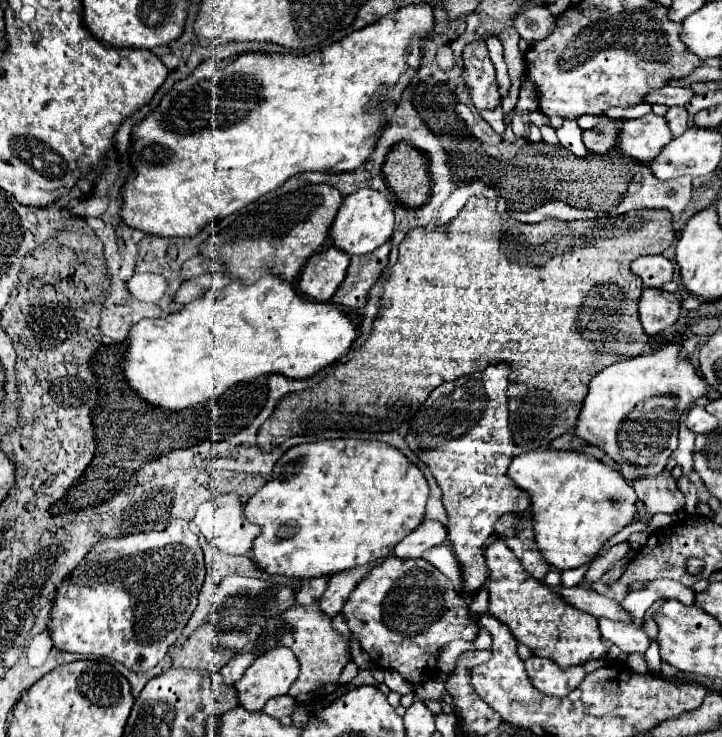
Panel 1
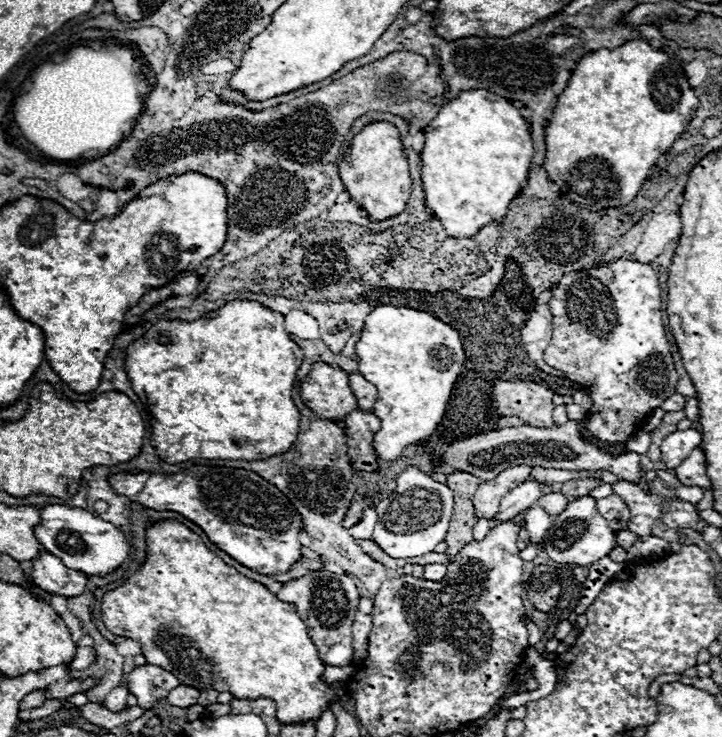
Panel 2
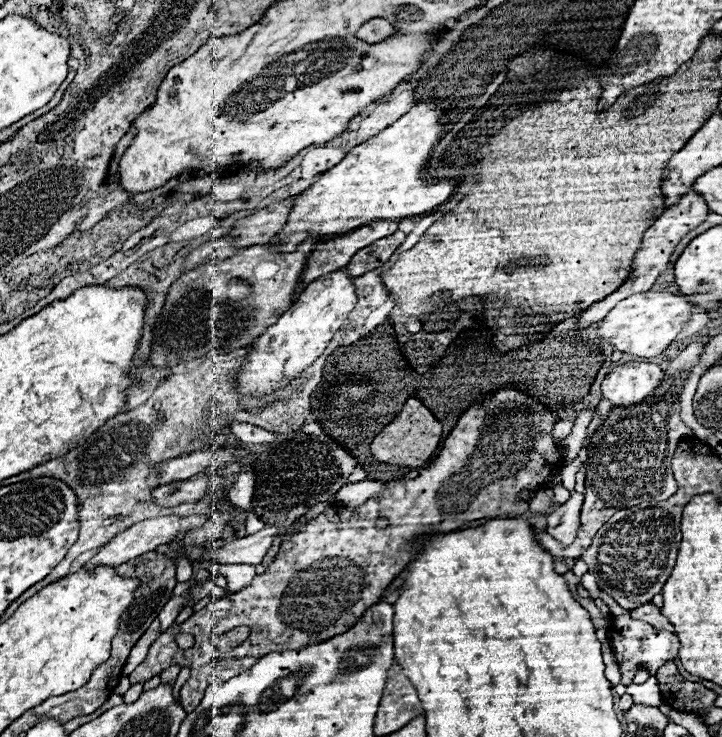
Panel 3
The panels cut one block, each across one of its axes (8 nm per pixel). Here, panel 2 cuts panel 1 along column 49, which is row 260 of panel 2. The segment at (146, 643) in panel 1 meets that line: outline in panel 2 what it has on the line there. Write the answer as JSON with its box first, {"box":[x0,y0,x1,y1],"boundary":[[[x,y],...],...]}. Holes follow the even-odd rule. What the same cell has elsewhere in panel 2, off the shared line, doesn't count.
{"box":[544,260,678,444],"boundary":[[[616,260],[602,268],[588,268],[580,272],[566,274],[554,288],[550,300],[554,334],[544,352],[546,364],[562,370],[572,382],[584,386],[592,398],[592,408],[588,410],[584,436],[594,438],[602,444],[626,444],[626,440],[642,426],[654,408],[660,408],[666,398],[676,392],[678,374],[672,362],[670,342],[666,338],[662,322],[662,290],[656,272],[650,264],[640,264],[632,260]]]}

